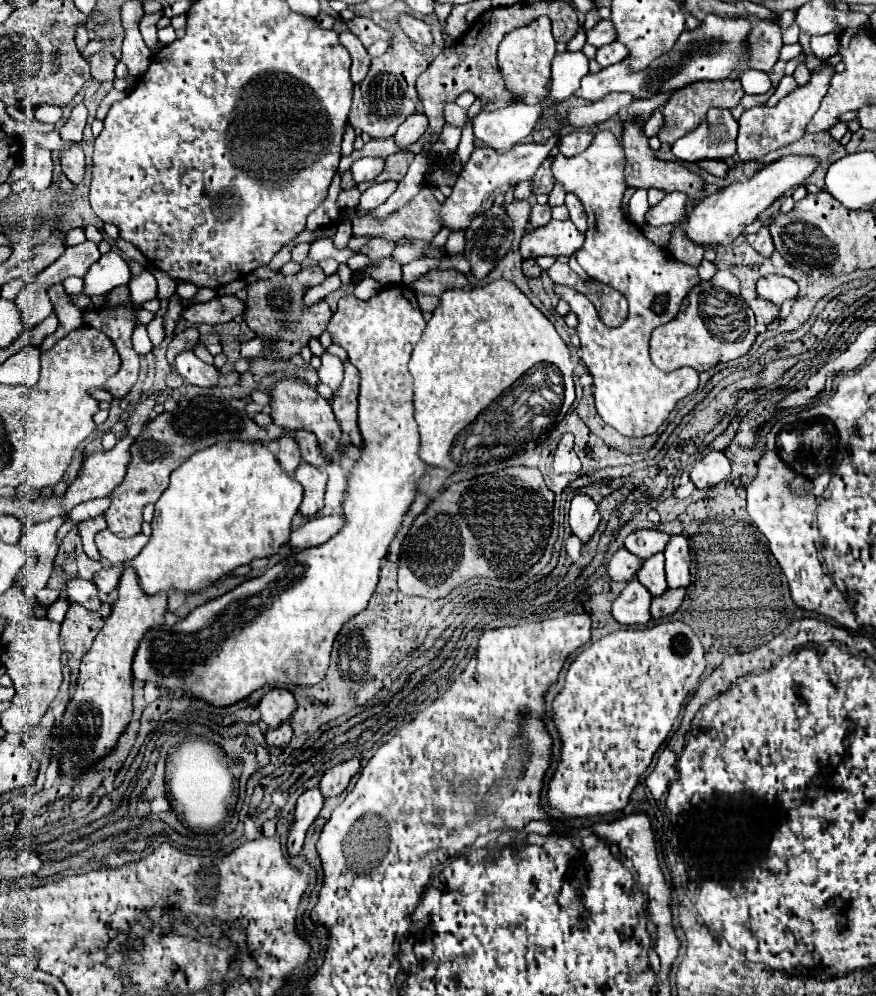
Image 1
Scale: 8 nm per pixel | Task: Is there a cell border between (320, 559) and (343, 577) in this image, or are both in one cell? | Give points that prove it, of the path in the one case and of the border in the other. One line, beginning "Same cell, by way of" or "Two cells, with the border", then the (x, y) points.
Same cell, by way of (326, 575)

